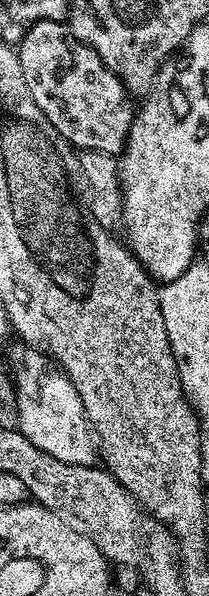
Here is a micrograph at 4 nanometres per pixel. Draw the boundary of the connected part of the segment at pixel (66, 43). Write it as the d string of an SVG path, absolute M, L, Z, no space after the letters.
M47 19L38 21L20 40L18 54L22 73L26 77L26 85L30 89L30 97L42 109L48 118L48 127L57 136L61 135L68 143L73 143L80 151L100 151L104 155L119 156L128 141L128 131L132 128L134 107L132 111L133 96L125 87L122 80L105 67L98 53L87 43L81 43L63 22Z

